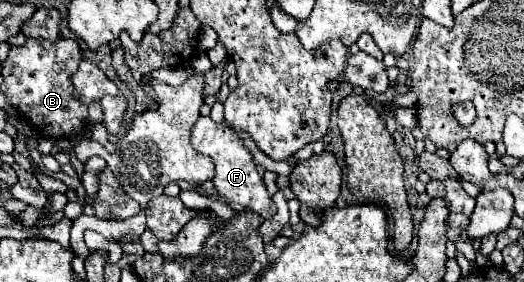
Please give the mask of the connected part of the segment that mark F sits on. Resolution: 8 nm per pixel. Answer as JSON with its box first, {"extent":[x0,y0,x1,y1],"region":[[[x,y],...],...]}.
{"extent":[191,116,273,220],"region":[[[199,116],[199,120],[195,122],[195,126],[191,130],[191,144],[197,152],[203,152],[203,154],[211,156],[211,160],[215,164],[213,184],[215,184],[215,188],[221,196],[241,204],[243,208],[247,208],[255,214],[259,214],[263,220],[269,220],[273,216],[271,196],[265,190],[265,184],[259,176],[259,170],[253,162],[251,152],[243,146],[243,140],[225,122],[217,124],[209,116]]]}

